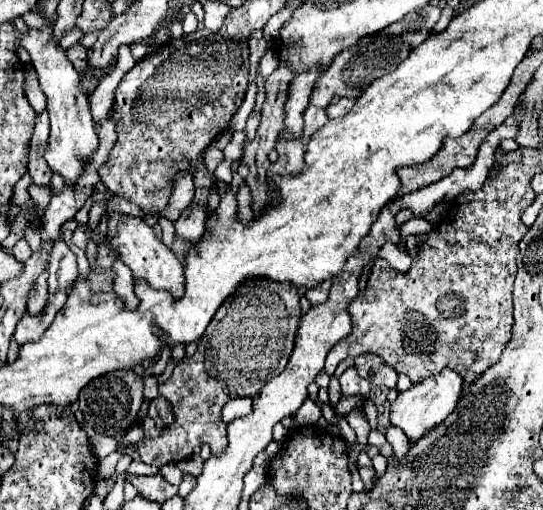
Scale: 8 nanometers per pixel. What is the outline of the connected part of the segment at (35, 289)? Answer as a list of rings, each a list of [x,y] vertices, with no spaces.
[[[43,271],[29,291],[29,299],[27,299],[27,313],[29,315],[39,315],[47,303],[47,277],[49,277],[47,271]]]

